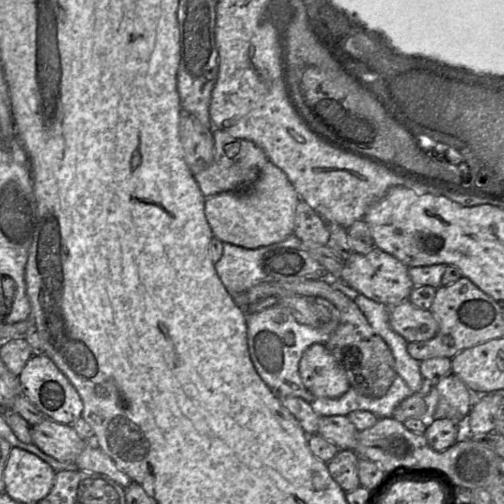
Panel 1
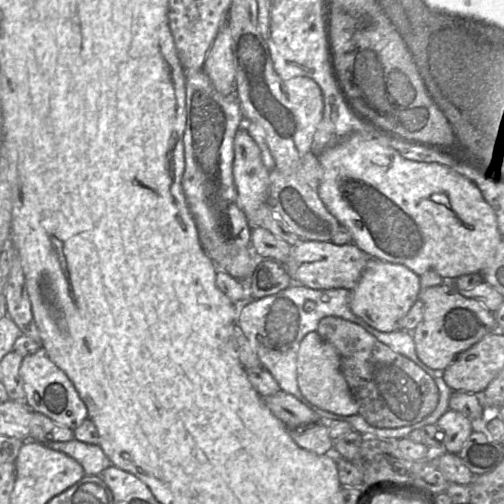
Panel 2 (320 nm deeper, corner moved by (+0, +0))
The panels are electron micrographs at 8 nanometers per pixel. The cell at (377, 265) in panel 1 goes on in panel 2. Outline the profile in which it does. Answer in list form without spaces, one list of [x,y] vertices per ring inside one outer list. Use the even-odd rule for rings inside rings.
[[[300,240],[291,247],[289,258],[283,264],[287,273],[294,284],[313,289],[346,288],[352,290],[371,258],[353,242],[336,245],[332,241]]]

